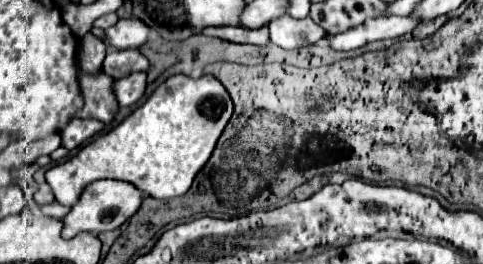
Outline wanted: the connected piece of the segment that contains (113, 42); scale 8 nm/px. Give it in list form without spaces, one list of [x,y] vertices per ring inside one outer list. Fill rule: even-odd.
[[[119,19],[117,25],[105,31],[103,41],[109,49],[117,49],[117,51],[139,49],[147,41],[149,31],[151,29],[143,25],[139,19]]]

